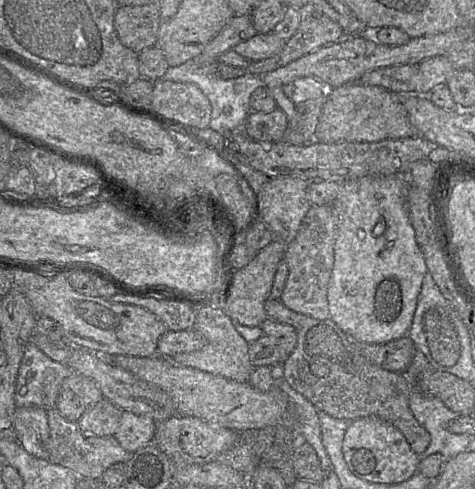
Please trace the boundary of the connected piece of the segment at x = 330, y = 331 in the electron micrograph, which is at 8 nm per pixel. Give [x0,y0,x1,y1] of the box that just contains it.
[264,298,431,456]

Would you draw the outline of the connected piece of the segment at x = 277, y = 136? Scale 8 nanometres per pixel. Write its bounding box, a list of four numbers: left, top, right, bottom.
[244,108,287,145]

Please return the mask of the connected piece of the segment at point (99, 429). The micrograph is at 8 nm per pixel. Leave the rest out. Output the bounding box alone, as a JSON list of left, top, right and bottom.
[77,398,122,437]

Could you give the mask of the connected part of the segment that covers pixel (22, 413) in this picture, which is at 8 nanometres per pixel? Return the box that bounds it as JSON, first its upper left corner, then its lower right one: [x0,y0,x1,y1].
[11,407,49,458]

